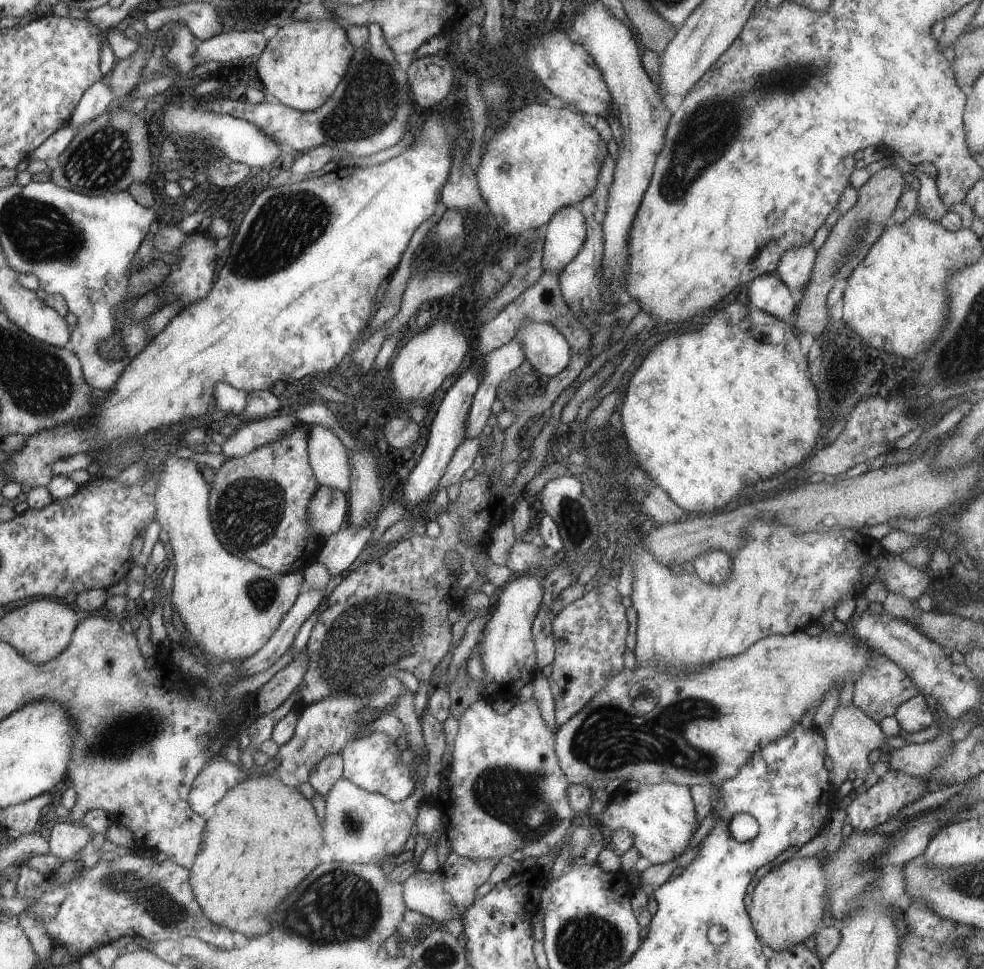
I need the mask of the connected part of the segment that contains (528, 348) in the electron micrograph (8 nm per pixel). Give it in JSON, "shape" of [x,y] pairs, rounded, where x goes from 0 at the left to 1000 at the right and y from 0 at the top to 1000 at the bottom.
{"shape":[[[543,330],[533,332],[524,341],[522,349],[530,353],[533,367],[543,382],[555,390],[570,386],[579,376],[579,355],[566,338],[559,334]]]}

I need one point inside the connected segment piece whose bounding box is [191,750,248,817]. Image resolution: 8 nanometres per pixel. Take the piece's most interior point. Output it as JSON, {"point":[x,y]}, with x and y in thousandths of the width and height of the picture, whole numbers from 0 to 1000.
{"point":[224,801]}

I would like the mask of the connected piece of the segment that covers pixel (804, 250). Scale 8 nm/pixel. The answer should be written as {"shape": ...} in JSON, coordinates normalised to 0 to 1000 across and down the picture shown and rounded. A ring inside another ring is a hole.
{"shape":[[[823,250],[819,254],[805,254],[793,266],[793,271],[789,277],[789,286],[806,305],[815,305],[817,295],[823,291],[829,264],[830,261]]]}

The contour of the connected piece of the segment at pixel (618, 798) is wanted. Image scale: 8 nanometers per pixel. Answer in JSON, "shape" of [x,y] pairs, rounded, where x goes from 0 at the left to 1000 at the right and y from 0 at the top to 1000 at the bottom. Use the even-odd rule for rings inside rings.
{"shape":[[[683,807],[634,810],[620,821],[606,848],[612,848],[622,859],[637,856],[643,862],[643,873],[661,893],[687,889],[708,859],[706,831],[699,812]]]}

